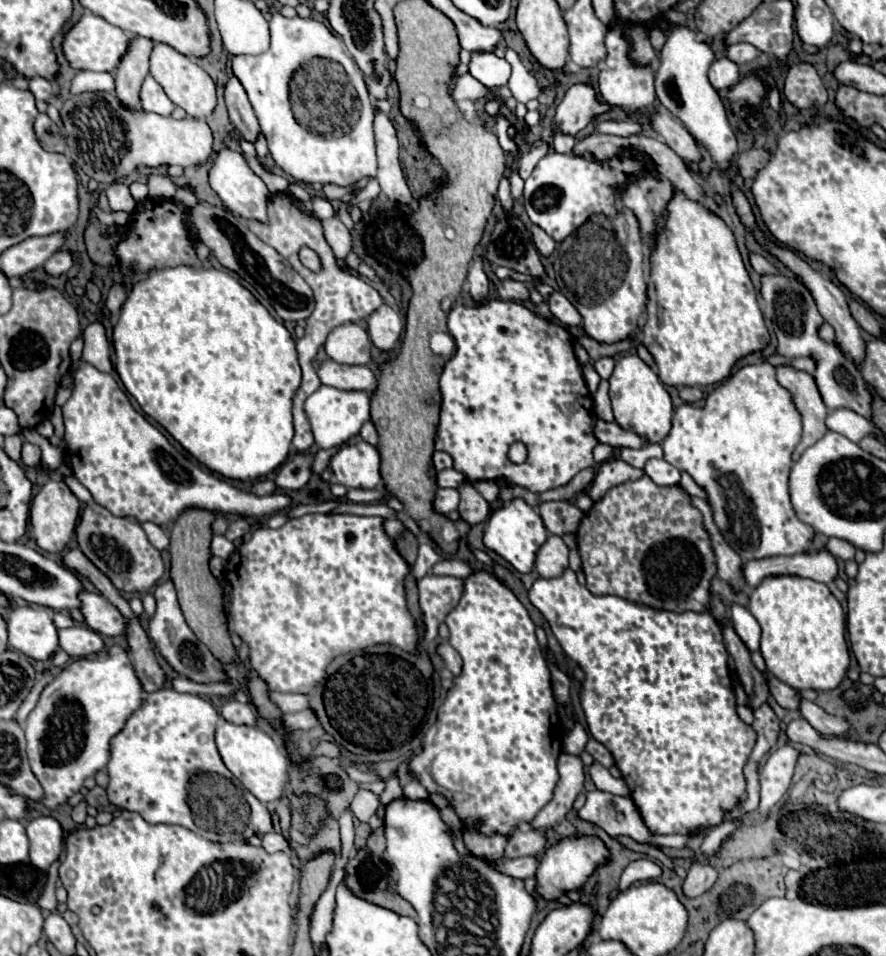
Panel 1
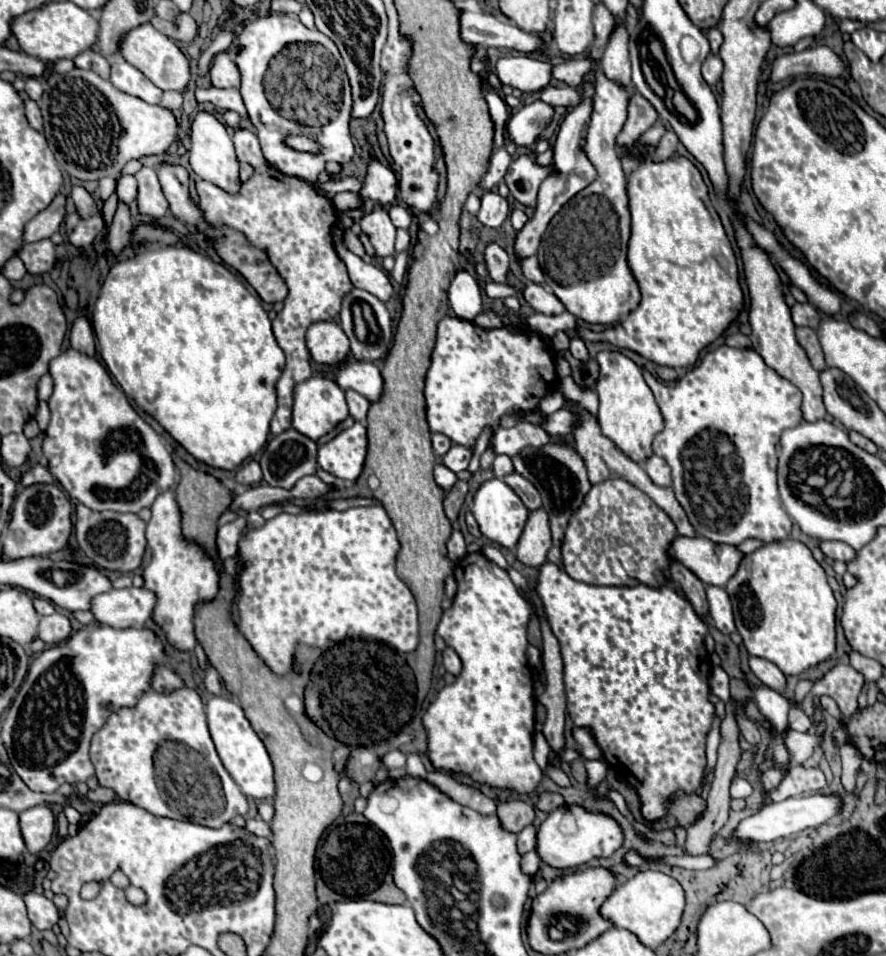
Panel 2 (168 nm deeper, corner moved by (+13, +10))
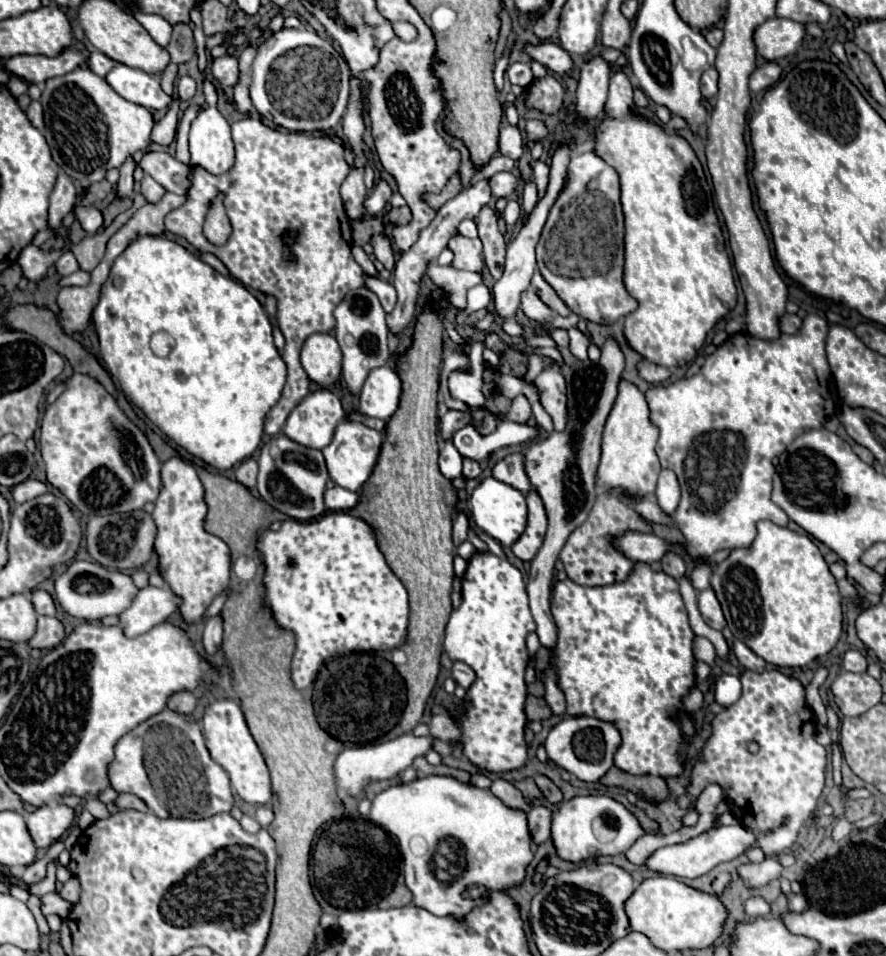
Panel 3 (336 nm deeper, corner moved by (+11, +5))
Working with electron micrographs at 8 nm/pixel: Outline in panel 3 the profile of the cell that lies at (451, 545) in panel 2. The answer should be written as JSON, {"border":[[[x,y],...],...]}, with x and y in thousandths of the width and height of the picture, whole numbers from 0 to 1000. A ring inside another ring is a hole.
{"border":[[[525,538],[514,540],[514,542],[511,542],[511,569],[514,569],[514,571],[520,571],[520,569],[527,565],[527,554],[529,554],[527,540],[525,540]]]}

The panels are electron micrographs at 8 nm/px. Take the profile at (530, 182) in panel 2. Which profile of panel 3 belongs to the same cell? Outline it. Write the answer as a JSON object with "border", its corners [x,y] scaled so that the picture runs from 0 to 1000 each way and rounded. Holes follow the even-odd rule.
{"border":[[[563,180],[554,186],[554,199],[559,207],[574,207],[586,195],[586,186],[577,180]]]}

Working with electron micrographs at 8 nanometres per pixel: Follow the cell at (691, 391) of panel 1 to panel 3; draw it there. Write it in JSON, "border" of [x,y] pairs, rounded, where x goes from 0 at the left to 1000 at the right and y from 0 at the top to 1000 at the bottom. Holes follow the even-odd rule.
{"border":[[[726,377],[726,379],[721,381],[721,391],[723,391],[730,400],[735,400],[735,402],[744,402],[744,400],[751,400],[751,397],[757,395],[755,385],[742,383],[742,381],[730,379],[730,377]]]}

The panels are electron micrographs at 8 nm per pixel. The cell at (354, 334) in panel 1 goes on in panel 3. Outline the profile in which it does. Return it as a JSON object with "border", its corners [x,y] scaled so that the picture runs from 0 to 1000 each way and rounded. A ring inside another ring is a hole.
{"border":[[[351,349],[340,366],[347,393],[360,404],[371,404],[385,393],[385,364],[374,349]]]}

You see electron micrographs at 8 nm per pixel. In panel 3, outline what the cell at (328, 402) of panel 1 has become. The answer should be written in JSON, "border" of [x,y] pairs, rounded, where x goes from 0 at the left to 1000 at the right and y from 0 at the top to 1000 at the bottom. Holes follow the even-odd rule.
{"border":[[[360,406],[351,412],[347,412],[335,425],[333,429],[326,433],[324,437],[324,444],[319,448],[319,454],[342,467],[349,467],[349,469],[367,469],[374,458],[376,458],[376,452],[380,448],[380,444],[389,437],[389,431],[387,431],[387,425],[385,425],[385,418],[371,410],[369,406]]]}

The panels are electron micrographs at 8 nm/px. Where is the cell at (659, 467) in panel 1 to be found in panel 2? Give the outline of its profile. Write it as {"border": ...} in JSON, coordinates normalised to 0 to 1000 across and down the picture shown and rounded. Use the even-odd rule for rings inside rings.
{"border":[[[737,476],[728,482],[728,493],[735,499],[735,503],[744,509],[757,509],[757,491],[751,484],[751,480]]]}

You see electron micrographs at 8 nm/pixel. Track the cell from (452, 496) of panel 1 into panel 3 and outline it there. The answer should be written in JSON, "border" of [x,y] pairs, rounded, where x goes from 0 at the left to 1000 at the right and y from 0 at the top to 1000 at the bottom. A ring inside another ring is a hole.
{"border":[[[511,462],[498,464],[498,475],[495,475],[495,492],[505,502],[514,502],[520,498],[520,475],[516,475],[516,469]]]}

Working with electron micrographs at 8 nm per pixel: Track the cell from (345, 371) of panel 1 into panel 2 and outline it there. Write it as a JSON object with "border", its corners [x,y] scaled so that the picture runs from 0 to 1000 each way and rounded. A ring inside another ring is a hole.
{"border":[[[394,378],[385,382],[380,390],[380,403],[385,407],[401,407],[410,415],[414,415],[416,422],[428,419],[432,411],[432,394],[423,380]]]}

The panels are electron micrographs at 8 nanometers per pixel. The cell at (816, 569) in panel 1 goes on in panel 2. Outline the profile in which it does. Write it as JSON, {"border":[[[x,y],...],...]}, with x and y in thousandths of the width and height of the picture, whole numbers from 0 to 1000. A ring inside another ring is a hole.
{"border":[[[764,560],[755,568],[755,583],[780,595],[793,610],[818,614],[839,583],[827,570],[809,570],[796,562]]]}

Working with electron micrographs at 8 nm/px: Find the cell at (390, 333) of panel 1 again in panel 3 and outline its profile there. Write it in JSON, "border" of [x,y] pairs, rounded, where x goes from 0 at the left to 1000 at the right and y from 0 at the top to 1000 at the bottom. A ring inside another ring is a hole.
{"border":[[[403,301],[396,303],[387,312],[387,316],[378,322],[378,333],[380,333],[378,354],[387,366],[387,395],[392,400],[394,410],[398,414],[405,414],[416,387],[426,383],[435,383],[441,374],[439,360],[437,360],[439,343],[435,337],[435,324],[430,322],[426,310],[419,303]],[[410,360],[414,360],[414,366],[410,366]]]}

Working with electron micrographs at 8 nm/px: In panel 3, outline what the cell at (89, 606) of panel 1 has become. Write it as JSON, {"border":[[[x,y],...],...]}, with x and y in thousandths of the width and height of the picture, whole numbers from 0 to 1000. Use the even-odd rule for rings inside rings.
{"border":[[[166,613],[157,617],[148,634],[134,642],[134,655],[146,667],[164,663],[173,655],[186,651],[188,644],[200,640],[200,632],[202,626],[191,615]]]}

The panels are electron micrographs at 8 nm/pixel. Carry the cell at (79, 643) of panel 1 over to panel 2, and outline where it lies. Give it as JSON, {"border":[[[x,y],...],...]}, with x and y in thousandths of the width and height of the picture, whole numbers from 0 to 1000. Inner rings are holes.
{"border":[[[60,641],[53,645],[46,645],[44,650],[44,668],[51,675],[64,675],[69,671],[73,671],[80,664],[80,652],[73,643],[69,641]]]}

